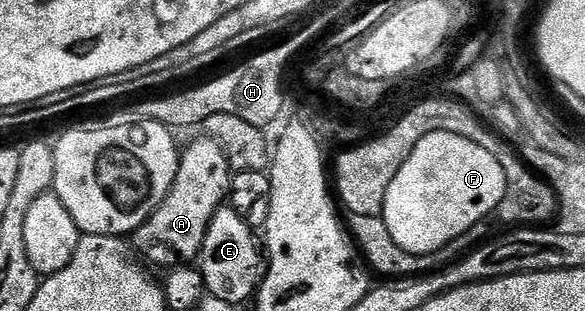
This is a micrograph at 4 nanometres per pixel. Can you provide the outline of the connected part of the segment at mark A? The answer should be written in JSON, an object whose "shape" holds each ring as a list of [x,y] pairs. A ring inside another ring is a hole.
{"shape":[[[202,139],[186,148],[184,145],[177,161],[175,182],[167,198],[155,210],[155,214],[151,214],[147,223],[131,236],[132,247],[164,270],[188,265],[200,257],[212,218],[226,203],[229,195],[231,171],[228,159],[216,141]]]}

